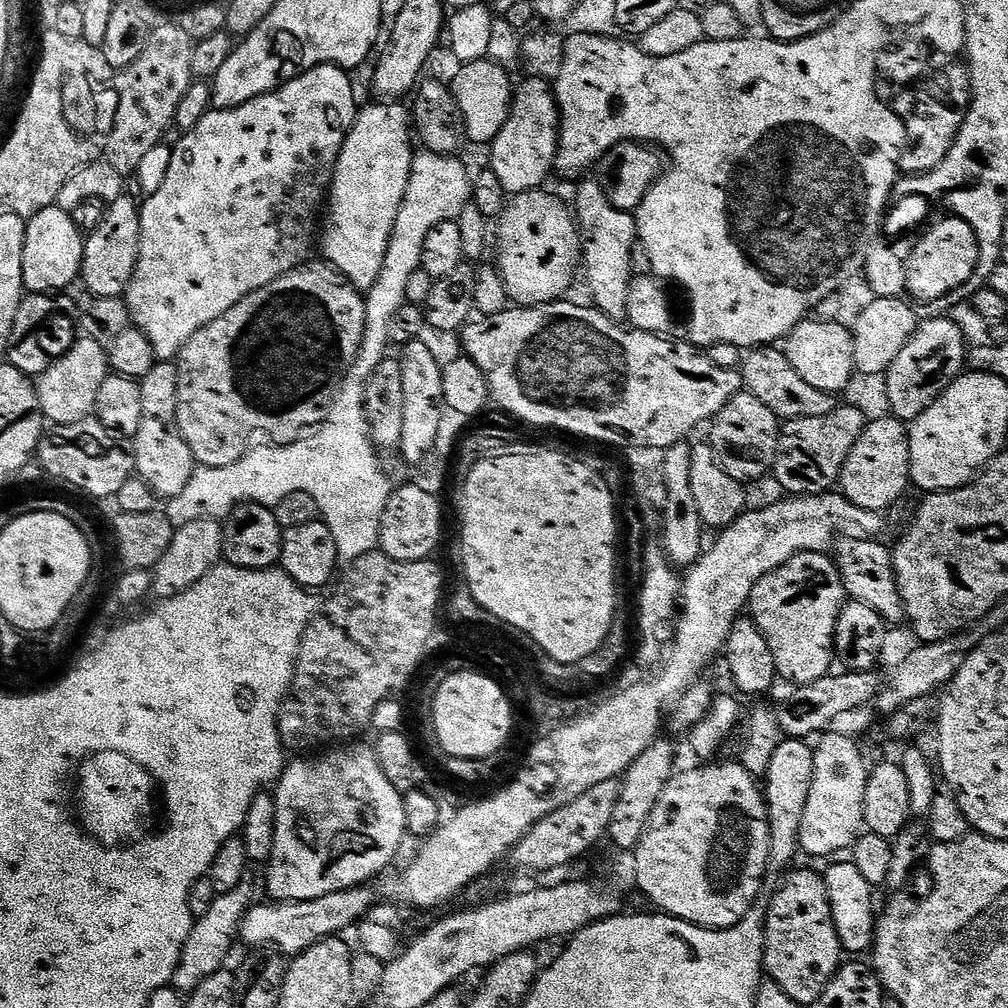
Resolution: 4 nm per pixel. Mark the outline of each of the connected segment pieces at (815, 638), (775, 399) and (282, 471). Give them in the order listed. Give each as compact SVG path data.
M797 552L785 560L782 567L766 574L752 587L750 616L756 621L760 633L766 638L776 659L776 670L781 677L793 680L793 685L810 684L833 671L832 660L836 652L836 624L846 603L843 578L835 559L823 552Z
M765 346L747 353L744 360L744 376L742 372L742 384L749 393L758 397L779 418L785 421L801 420L802 418L818 418L830 414L838 407L838 400L831 392L818 390L818 386L810 386L798 370L788 360L779 347Z
M344 424L344 428L328 428L328 432L313 431L311 435L300 437L290 444L251 447L241 455L238 462L231 463L230 466L197 467L183 492L167 503L167 511L175 512L175 521L180 524L205 519L224 520L235 508L248 503L275 508L286 496L294 492L308 493L317 500L319 515L334 534L340 560L351 566L358 558L362 558L379 545L380 523L384 518L388 499L394 491L394 483L392 484L391 478L384 473L384 468L376 457L376 448L368 434L370 424Z

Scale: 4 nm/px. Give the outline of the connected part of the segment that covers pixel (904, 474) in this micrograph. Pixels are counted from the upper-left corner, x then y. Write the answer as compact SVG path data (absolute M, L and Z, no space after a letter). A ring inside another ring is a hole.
M895 419L873 420L865 427L859 442L848 455L844 470L840 473L839 491L850 503L871 512L887 513L887 508L892 508L910 489L910 465L912 454L910 446L902 438L900 441L901 425Z

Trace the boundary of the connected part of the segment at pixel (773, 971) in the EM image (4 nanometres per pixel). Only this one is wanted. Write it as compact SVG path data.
M808 868L791 872L787 873L789 876L772 905L766 908L762 968L767 975L768 972L772 975L769 976L771 983L777 984L797 1006L810 1006L840 971L842 949L823 875Z

